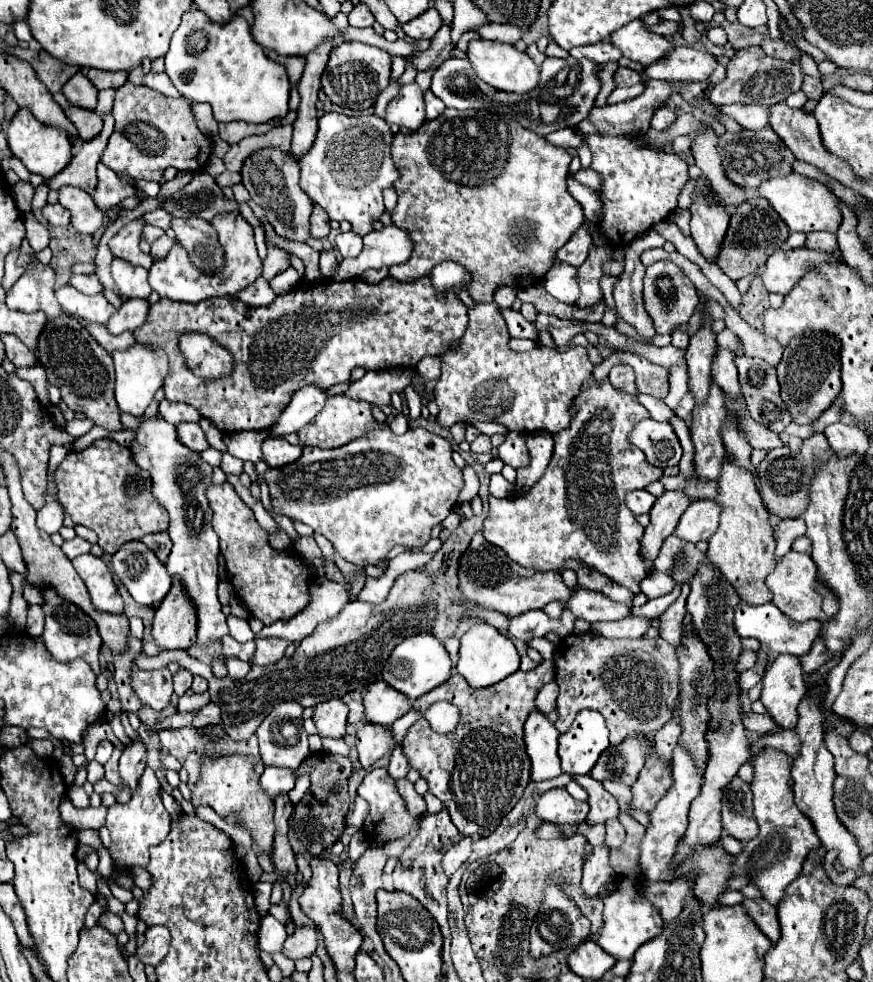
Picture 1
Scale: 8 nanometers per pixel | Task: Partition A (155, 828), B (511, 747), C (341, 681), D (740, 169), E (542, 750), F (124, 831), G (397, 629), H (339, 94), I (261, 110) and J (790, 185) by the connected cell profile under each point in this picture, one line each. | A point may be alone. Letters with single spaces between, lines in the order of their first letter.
A F
B
C G
D
E
H
I
J

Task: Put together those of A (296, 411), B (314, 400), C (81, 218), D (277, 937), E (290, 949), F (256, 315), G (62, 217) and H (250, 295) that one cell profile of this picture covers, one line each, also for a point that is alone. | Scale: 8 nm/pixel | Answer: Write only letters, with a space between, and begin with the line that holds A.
A B
C
D
E
F
G
H

